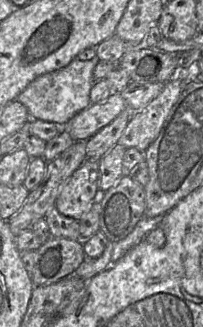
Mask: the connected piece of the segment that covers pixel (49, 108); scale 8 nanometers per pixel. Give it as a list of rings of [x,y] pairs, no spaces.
[[[97,56],[86,61],[76,57],[67,66],[37,77],[18,95],[16,100],[28,109],[31,119],[40,119],[64,126],[91,104],[90,90],[94,83],[93,71],[99,61]]]

